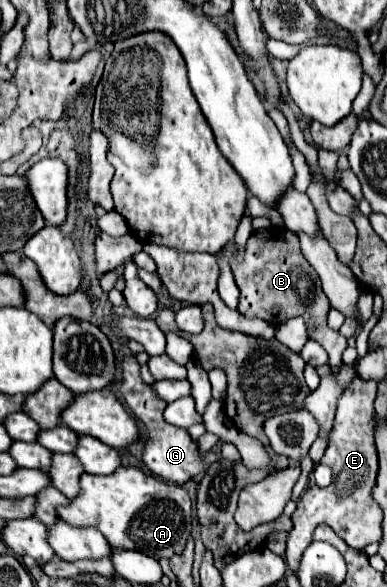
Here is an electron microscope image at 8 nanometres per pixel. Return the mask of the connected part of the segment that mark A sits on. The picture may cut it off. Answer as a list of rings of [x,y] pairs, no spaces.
[[[119,468],[109,476],[83,474],[81,492],[69,506],[59,508],[61,520],[71,526],[93,526],[115,546],[115,550],[135,550],[153,558],[181,554],[191,530],[191,498],[183,486],[167,484],[139,468]]]

